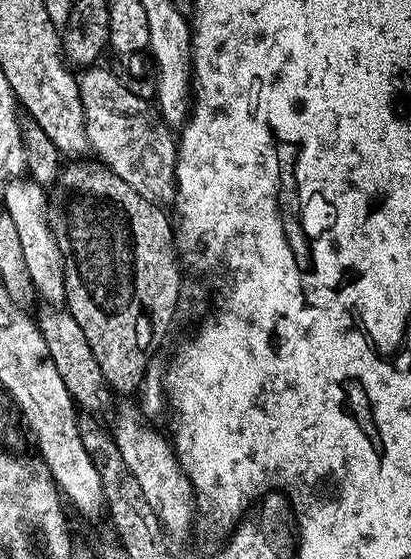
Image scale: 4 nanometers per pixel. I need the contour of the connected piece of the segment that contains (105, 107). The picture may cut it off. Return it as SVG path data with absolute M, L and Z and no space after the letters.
M84 69L79 78L88 147L99 153L97 158L102 165L121 176L129 188L137 188L145 200L156 204L174 203L177 142L172 127L163 121L148 99L133 93L122 77L119 79L107 70L97 69Z

